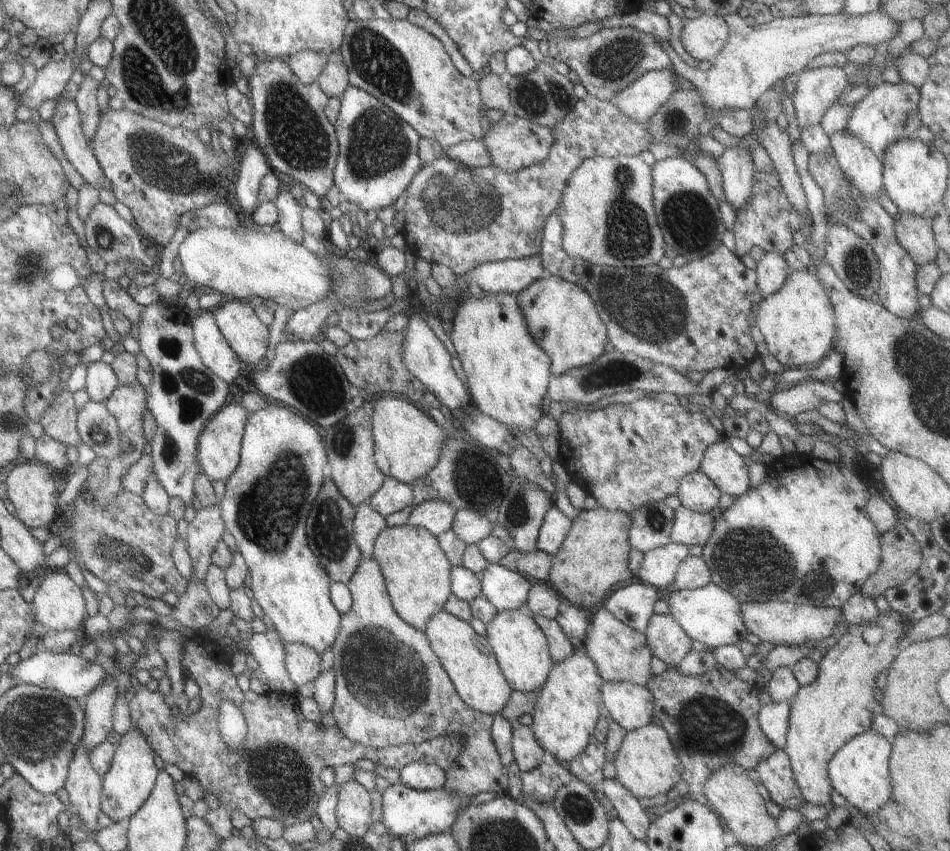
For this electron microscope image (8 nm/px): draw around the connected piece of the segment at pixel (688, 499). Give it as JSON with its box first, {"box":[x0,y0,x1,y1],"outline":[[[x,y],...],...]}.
{"box":[675,470,722,513],"outline":[[[698,470],[682,476],[675,491],[681,505],[700,513],[708,513],[715,508],[721,494],[722,492]]]}

